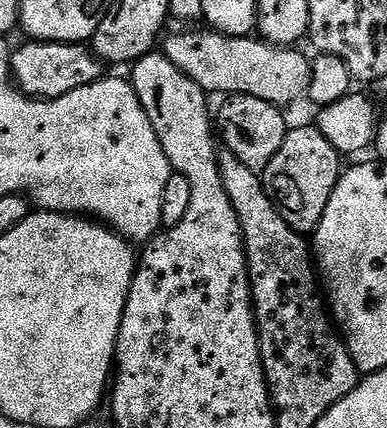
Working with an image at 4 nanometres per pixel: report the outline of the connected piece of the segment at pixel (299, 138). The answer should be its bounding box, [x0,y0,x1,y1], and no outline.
[260,125,343,233]

